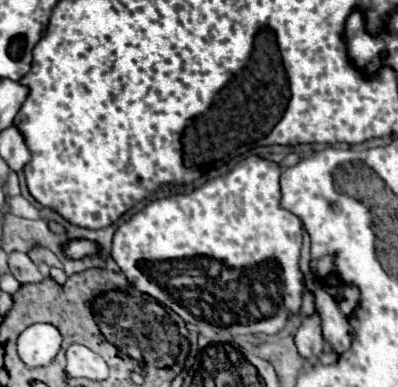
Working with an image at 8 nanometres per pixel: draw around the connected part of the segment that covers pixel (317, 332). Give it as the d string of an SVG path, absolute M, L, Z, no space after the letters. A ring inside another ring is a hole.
M312 313L302 319L302 325L296 333L296 343L298 343L298 351L302 351L302 355L306 355L308 361L318 359L318 355L322 353L322 347L324 347L322 323L320 323L318 313Z

